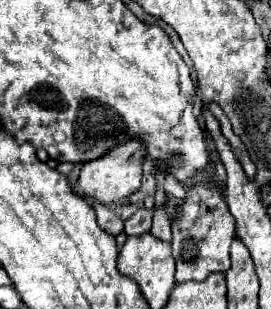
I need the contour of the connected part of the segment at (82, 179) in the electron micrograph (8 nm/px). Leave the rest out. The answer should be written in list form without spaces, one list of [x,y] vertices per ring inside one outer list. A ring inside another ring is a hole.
[[[129,140],[129,142],[123,142],[123,144],[115,146],[103,158],[83,164],[75,192],[79,196],[91,198],[91,200],[95,200],[99,204],[115,204],[115,202],[123,200],[123,198],[127,198],[129,194],[137,192],[139,186],[141,186],[143,152],[145,152],[145,148],[143,148],[141,140]]]

